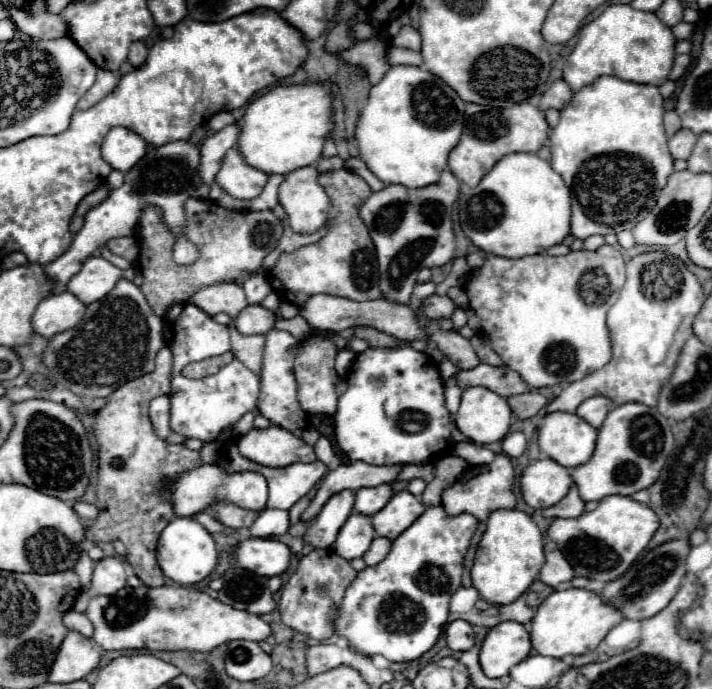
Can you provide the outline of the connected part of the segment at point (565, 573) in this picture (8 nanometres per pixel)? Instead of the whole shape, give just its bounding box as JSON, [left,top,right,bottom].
[540,542,574,588]

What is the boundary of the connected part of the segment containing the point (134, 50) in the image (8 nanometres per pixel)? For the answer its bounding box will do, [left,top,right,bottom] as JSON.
[128,42,148,66]

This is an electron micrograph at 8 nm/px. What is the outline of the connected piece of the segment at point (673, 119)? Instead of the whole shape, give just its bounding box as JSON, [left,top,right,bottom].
[664,110,682,138]

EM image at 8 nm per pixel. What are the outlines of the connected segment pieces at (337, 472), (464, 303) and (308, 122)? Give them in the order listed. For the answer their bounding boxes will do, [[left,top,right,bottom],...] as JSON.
[[302,462,402,520],[448,288,469,308],[238,84,332,174]]

